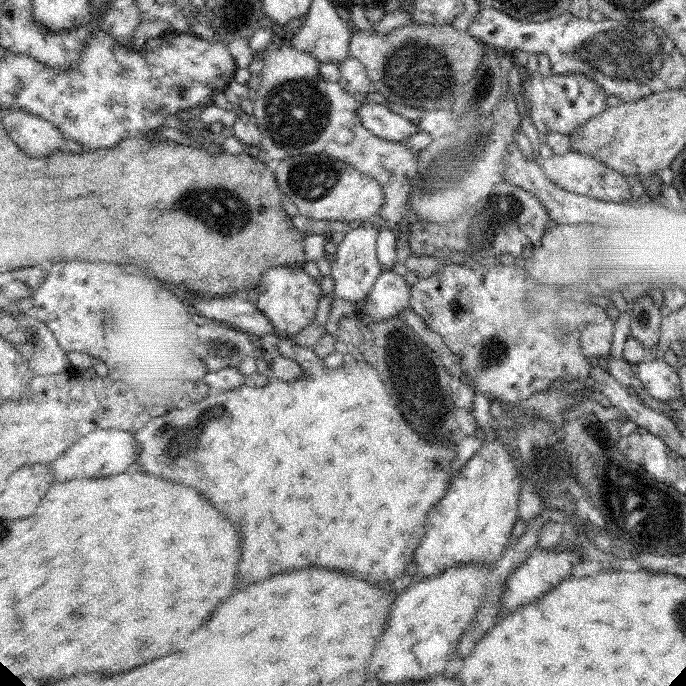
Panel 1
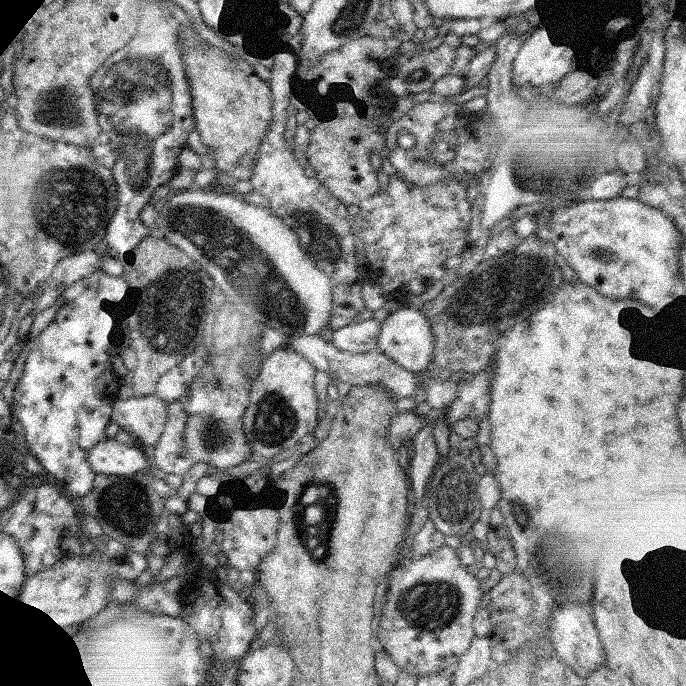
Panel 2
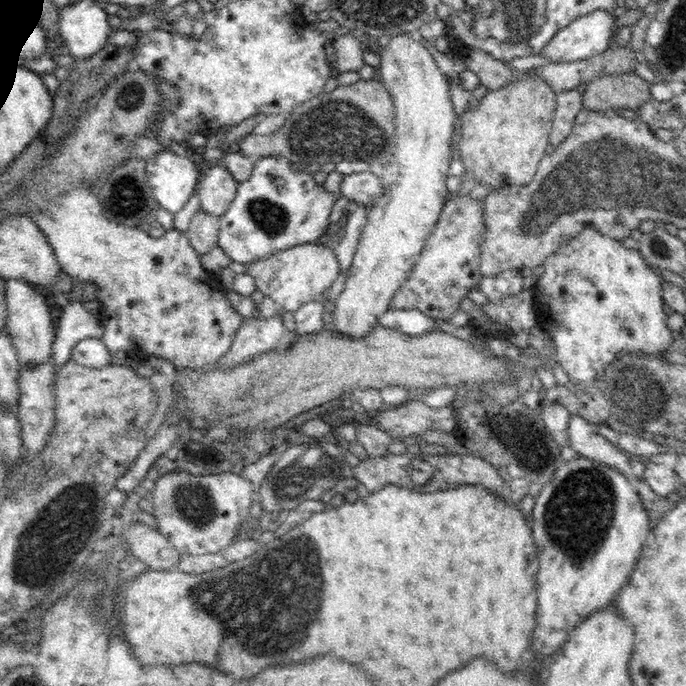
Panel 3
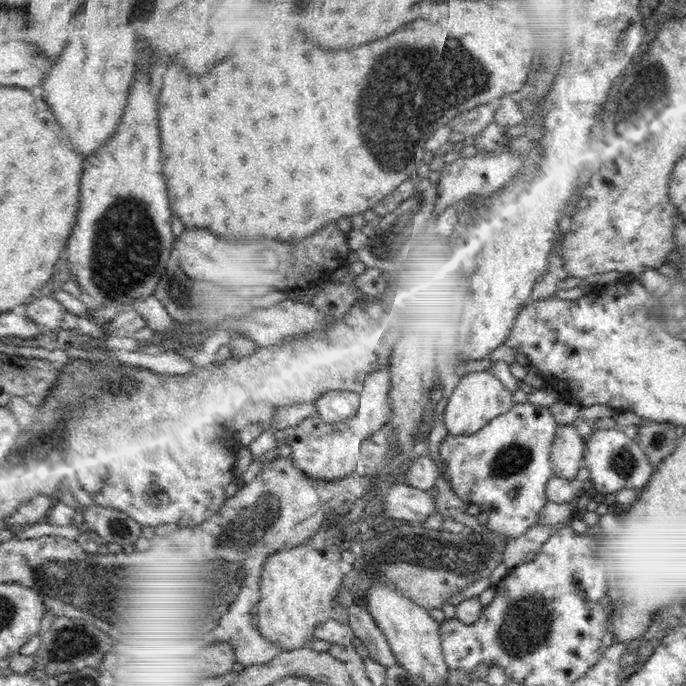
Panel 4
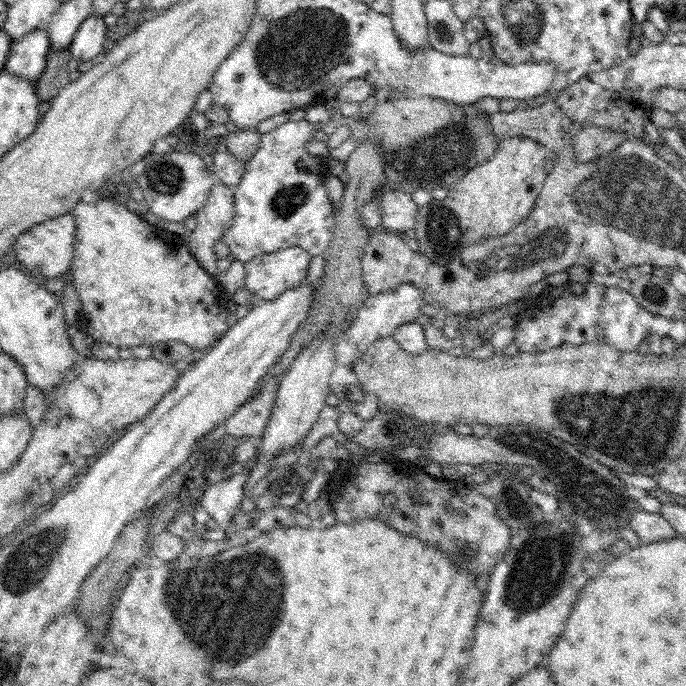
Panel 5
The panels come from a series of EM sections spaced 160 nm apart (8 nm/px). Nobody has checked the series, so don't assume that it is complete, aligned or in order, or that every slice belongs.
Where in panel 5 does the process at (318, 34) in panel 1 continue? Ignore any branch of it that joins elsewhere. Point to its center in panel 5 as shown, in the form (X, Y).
(215, 219)

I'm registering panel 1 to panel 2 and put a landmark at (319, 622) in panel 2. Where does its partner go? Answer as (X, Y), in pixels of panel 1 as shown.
(103, 211)

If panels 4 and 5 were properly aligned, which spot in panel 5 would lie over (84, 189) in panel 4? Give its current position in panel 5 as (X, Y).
(564, 617)

